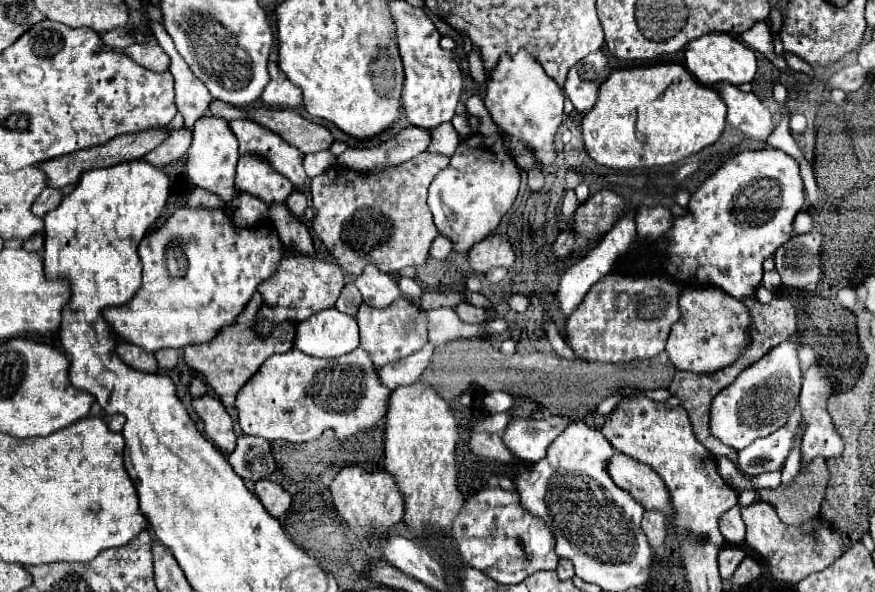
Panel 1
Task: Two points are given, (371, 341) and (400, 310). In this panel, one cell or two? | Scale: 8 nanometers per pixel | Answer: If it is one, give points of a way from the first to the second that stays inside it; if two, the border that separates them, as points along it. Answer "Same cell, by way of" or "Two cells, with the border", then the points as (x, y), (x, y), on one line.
Same cell, by way of (375, 323)

